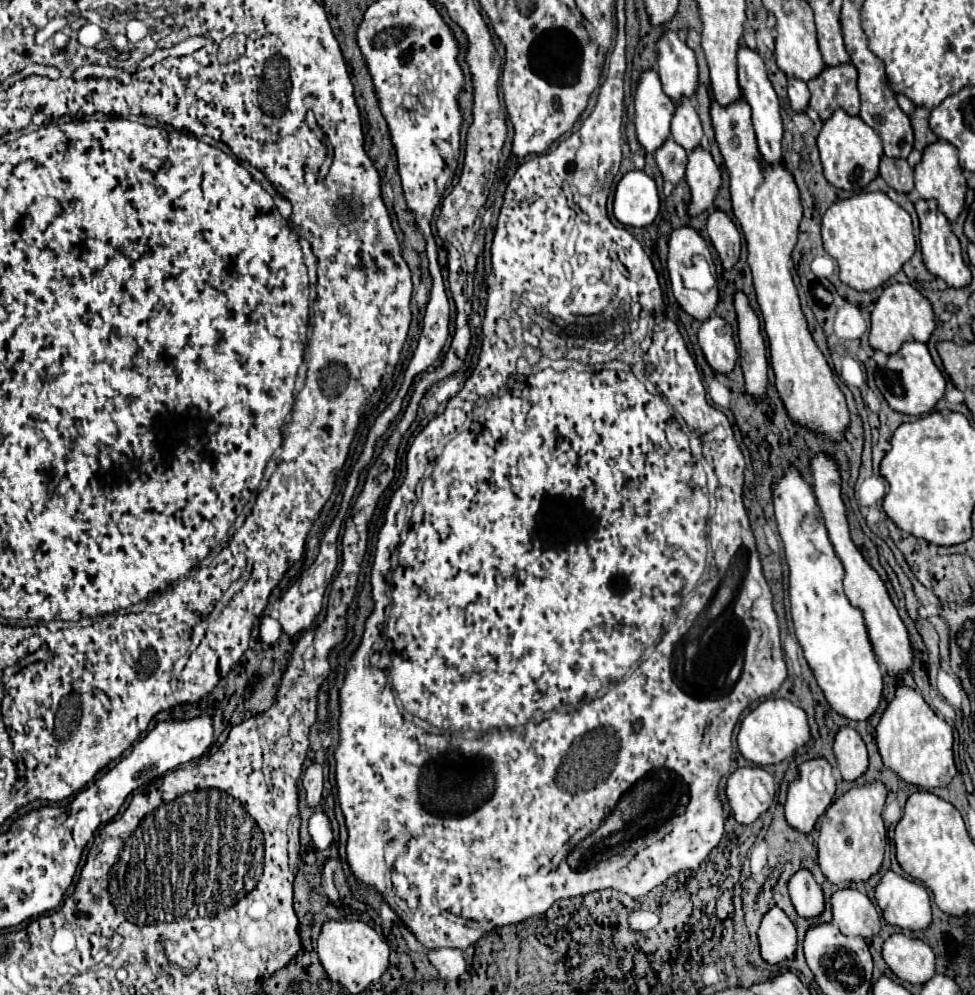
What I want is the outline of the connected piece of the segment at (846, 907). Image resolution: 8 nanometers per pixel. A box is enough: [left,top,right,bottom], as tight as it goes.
[831,889,881,939]

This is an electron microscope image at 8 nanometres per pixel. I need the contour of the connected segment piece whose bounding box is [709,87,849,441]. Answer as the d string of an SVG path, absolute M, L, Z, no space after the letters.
M711 87L709 97L715 141L731 177L733 213L739 219L741 231L747 239L747 261L753 273L753 285L769 337L775 387L791 419L825 433L833 441L839 441L843 439L849 425L845 395L837 387L831 367L827 365L823 353L807 329L807 321L799 307L797 289L791 277L791 251L797 243L797 229L803 217L799 187L783 161L779 165L767 165L763 157L759 157L755 129L751 123L751 107L747 105L745 97L741 95L731 105L719 105L711 93Z

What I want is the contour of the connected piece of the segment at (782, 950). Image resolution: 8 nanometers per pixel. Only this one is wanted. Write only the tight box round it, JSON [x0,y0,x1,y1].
[759,907,797,965]

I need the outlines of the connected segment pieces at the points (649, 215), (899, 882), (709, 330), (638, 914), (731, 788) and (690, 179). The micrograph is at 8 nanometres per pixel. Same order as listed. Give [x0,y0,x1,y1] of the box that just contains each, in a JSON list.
[[613,171,659,227],[875,871,931,931],[699,313,737,373],[629,909,659,931],[727,767,775,825],[685,145,721,215]]

